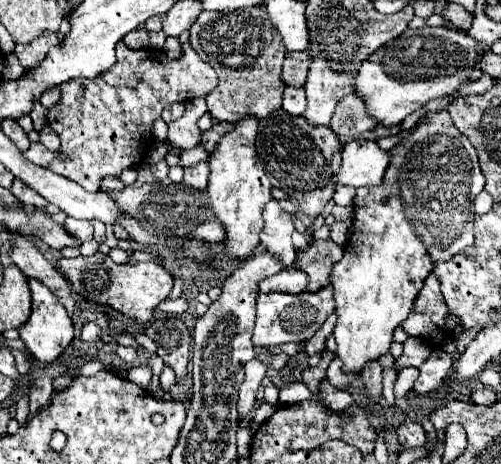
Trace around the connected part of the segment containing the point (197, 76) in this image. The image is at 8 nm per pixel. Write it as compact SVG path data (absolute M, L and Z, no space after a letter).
M123 41L117 43L117 61L115 65L97 75L95 79L71 79L61 85L61 101L47 111L47 123L61 139L61 153L67 157L65 161L53 161L49 165L51 171L65 175L79 183L85 191L97 193L101 179L105 175L119 177L125 169L137 167L151 149L151 123L161 117L161 111L173 101L191 101L197 97L207 97L217 87L215 69L205 63L189 43L183 45L183 55L179 59L169 59L163 51L157 49L129 49Z

